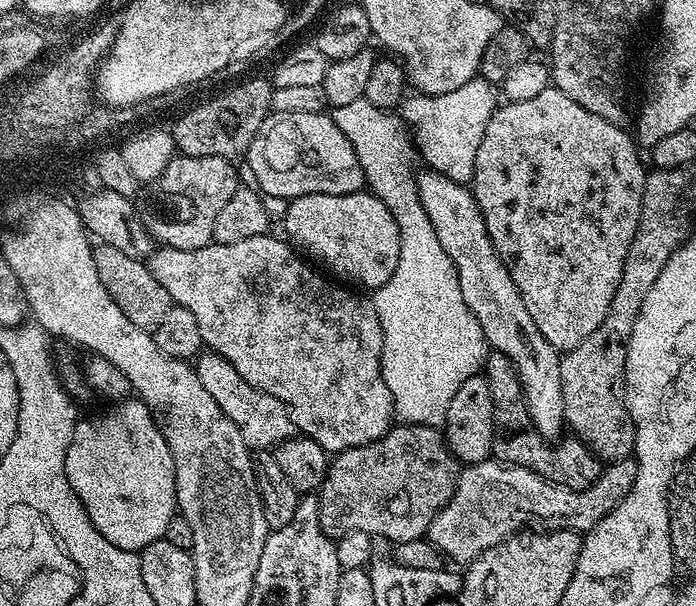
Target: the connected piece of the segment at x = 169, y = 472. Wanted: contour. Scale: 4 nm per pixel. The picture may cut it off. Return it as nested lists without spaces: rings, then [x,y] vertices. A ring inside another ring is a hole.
[[[125,398],[108,406],[105,412],[100,412],[97,416],[88,416],[85,420],[84,417],[77,419],[70,446],[72,452],[84,452],[88,460],[96,456],[96,480],[84,480],[84,476],[80,476],[80,488],[73,490],[74,494],[78,494],[82,506],[88,504],[84,515],[90,518],[90,522],[96,520],[93,526],[98,530],[98,534],[102,534],[102,538],[106,538],[106,542],[116,540],[114,546],[118,546],[123,552],[139,554],[150,542],[165,539],[170,520],[178,514],[176,467],[161,425],[143,400]],[[112,493],[116,496],[116,512],[124,515],[120,520],[112,520],[112,516],[108,516],[108,508],[104,508],[104,500],[112,500]]]

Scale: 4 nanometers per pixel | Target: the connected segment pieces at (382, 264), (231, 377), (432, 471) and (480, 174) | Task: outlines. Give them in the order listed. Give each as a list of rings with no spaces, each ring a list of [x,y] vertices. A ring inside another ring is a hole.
[[[361,190],[354,194],[306,194],[297,200],[287,201],[285,208],[288,209],[284,212],[283,235],[305,257],[311,258],[317,265],[325,264],[333,277],[353,285],[361,284],[356,285],[361,289],[368,288],[364,290],[375,290],[390,282],[390,274],[394,274],[394,266],[398,266],[400,231],[398,222],[394,222],[394,214],[390,214],[390,210],[371,191]]]
[[[211,350],[201,351],[200,355],[195,357],[194,367],[198,378],[202,381],[202,386],[206,386],[214,397],[214,402],[222,406],[222,412],[238,426],[238,434],[247,442],[249,449],[252,450],[272,450],[276,445],[297,435],[294,422],[290,418],[288,408],[274,394],[266,394],[266,390],[258,390],[258,386],[250,386],[222,354]]]
[[[397,423],[382,438],[366,446],[354,446],[331,457],[328,473],[318,489],[320,521],[325,534],[333,541],[341,540],[354,530],[362,530],[373,538],[392,540],[393,545],[414,542],[427,537],[430,522],[446,506],[454,494],[460,477],[461,463],[452,455],[441,429],[421,424]]]
[[[549,86],[534,98],[525,101],[504,102],[496,109],[486,126],[486,134],[482,134],[482,142],[478,146],[478,158],[474,158],[474,174],[472,175],[472,197],[482,210],[482,218],[486,222],[486,230],[490,234],[490,242],[498,254],[498,258],[506,266],[510,278],[514,278],[514,286],[518,286],[518,294],[522,294],[522,302],[526,302],[526,310],[534,318],[538,330],[542,330],[542,338],[550,342],[563,354],[574,350],[606,318],[610,310],[610,302],[614,302],[614,290],[618,290],[618,282],[622,278],[622,266],[626,266],[626,254],[630,254],[630,246],[634,242],[634,234],[638,230],[638,222],[642,214],[642,198],[644,197],[644,177],[646,167],[640,161],[641,149],[631,135],[628,136],[616,124],[611,124],[604,116],[591,112],[584,104],[579,104],[572,96],[560,92],[559,87]]]

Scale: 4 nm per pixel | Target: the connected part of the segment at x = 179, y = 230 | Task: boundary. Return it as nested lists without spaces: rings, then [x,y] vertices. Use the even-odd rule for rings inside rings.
[[[177,155],[162,170],[162,174],[147,185],[143,193],[144,205],[138,208],[138,215],[155,241],[178,250],[198,250],[213,243],[214,222],[222,206],[234,198],[242,180],[236,177],[236,168],[227,156]]]

